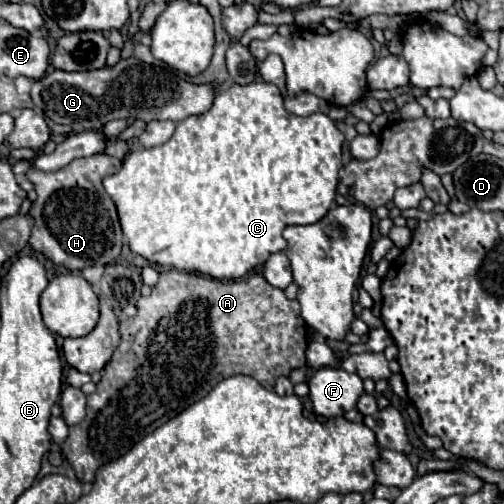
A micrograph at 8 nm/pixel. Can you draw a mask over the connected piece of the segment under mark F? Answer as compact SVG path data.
M318 368L308 380L310 400L314 414L324 418L336 418L352 410L358 398L364 394L362 378L342 368Z

